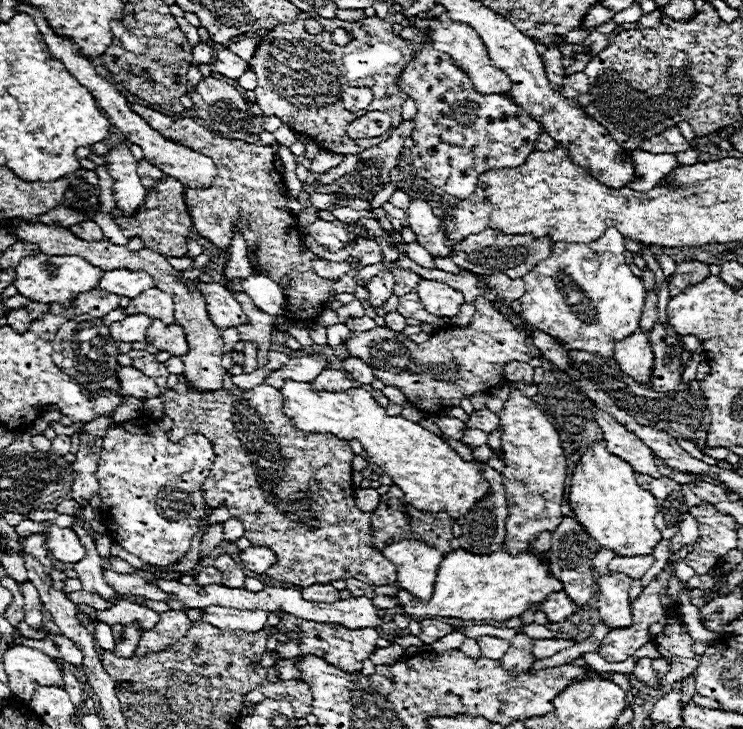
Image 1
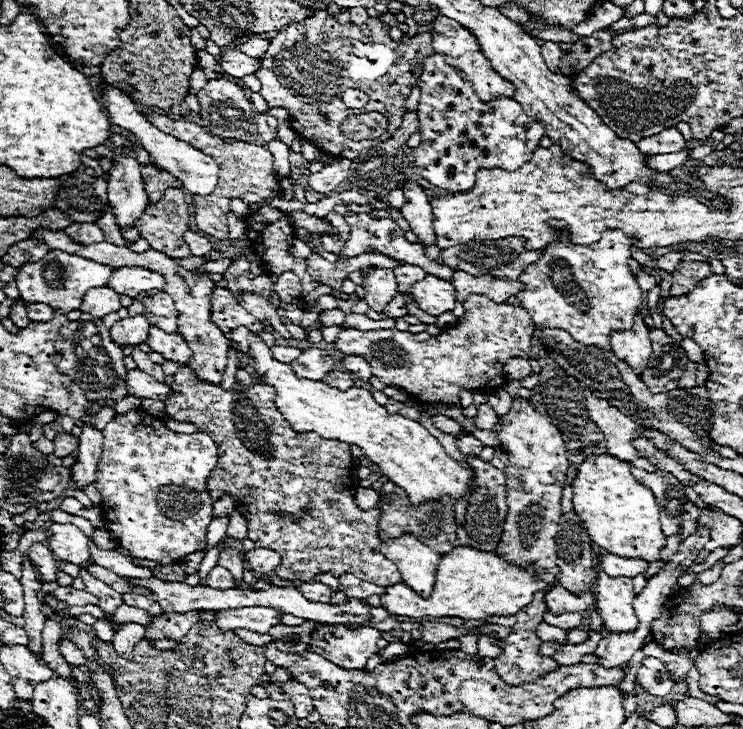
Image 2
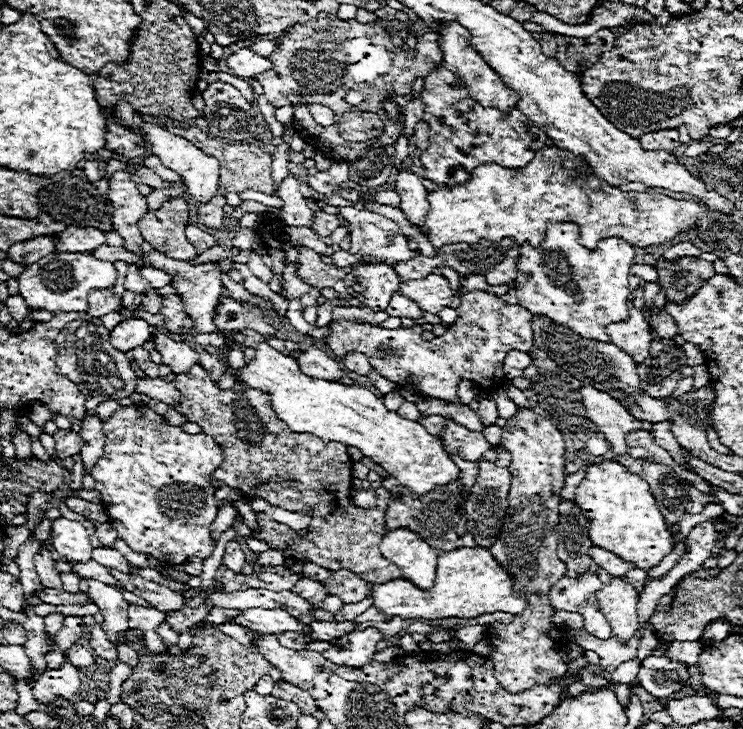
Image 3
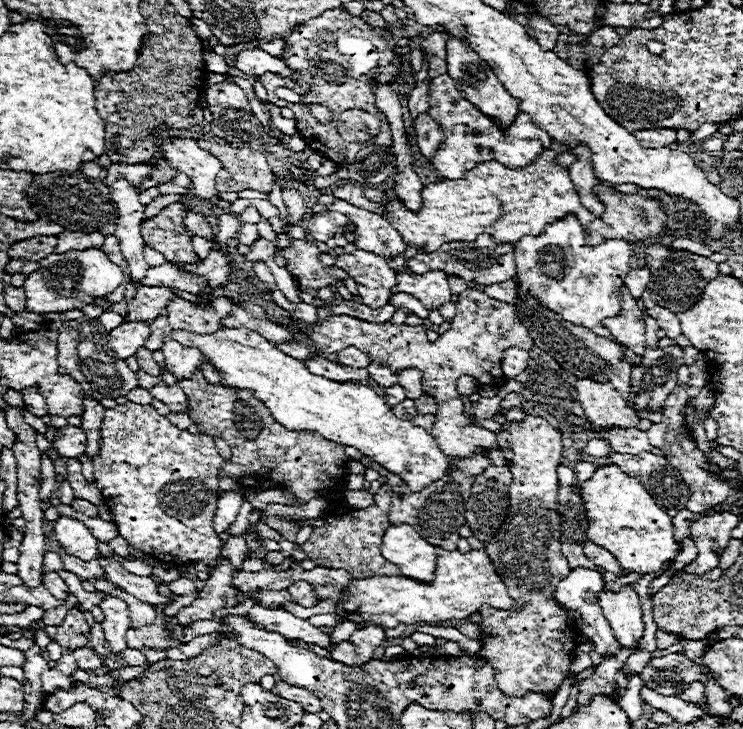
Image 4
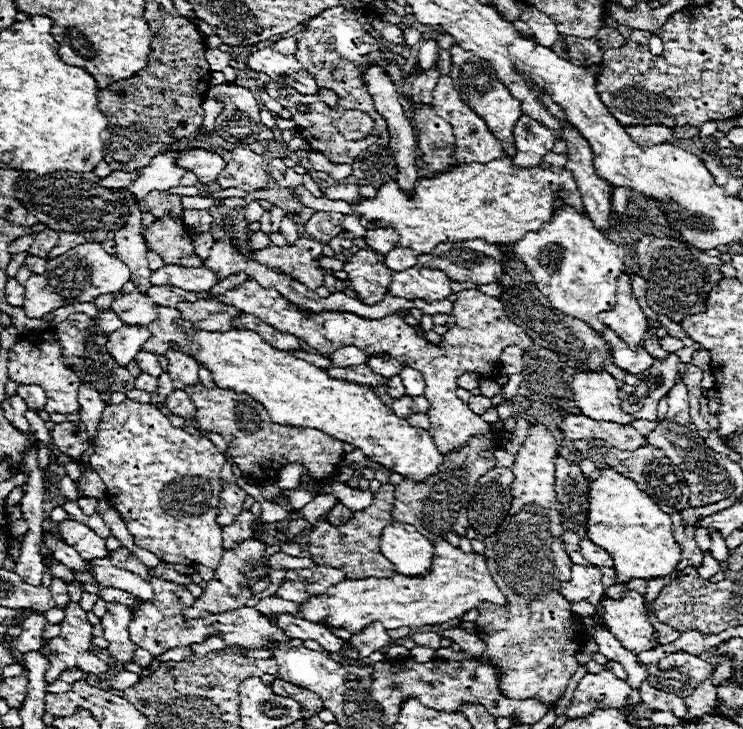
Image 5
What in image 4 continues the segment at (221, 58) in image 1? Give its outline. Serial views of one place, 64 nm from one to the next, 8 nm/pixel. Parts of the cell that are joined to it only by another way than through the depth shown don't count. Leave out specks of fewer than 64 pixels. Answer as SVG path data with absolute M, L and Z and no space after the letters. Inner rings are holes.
M258 48L252 50L242 50L234 56L234 68L248 76L260 76L266 72L274 72L280 76L292 76L290 68L276 56L270 56Z

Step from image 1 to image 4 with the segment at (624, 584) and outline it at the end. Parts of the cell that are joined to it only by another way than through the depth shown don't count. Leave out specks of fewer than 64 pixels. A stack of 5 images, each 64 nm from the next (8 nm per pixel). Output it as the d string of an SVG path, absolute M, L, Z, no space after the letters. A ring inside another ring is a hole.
M628 584L616 592L602 590L598 594L598 604L604 616L608 618L618 644L626 648L632 648L634 644L638 646L638 640L644 632L644 622L640 598L634 592L634 588Z

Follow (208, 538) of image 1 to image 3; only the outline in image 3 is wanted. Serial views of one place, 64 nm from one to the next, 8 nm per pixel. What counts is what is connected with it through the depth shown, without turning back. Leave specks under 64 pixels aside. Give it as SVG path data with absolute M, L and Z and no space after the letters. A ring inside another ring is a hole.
M228 502L218 510L218 516L216 516L216 520L212 522L212 526L210 526L210 534L212 534L212 540L214 540L214 542L220 538L222 532L226 532L226 530L232 526L236 514L238 514L236 508L234 508L232 504L228 504Z

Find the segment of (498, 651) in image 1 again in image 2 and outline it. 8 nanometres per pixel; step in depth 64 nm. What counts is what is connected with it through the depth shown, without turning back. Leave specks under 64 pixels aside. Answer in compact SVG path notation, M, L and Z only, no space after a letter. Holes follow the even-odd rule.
M488 636L478 638L478 654L482 658L498 658L502 654L502 646L504 646L502 640L494 640Z

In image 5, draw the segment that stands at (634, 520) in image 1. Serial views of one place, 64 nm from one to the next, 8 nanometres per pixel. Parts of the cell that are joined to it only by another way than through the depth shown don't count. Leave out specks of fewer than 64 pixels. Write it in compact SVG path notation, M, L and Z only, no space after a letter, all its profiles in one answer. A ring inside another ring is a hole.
M614 468L600 470L598 478L590 482L588 492L588 538L600 548L608 550L614 560L616 582L634 578L660 578L674 572L680 560L680 546L672 534L672 520L654 500L638 488L638 484Z

